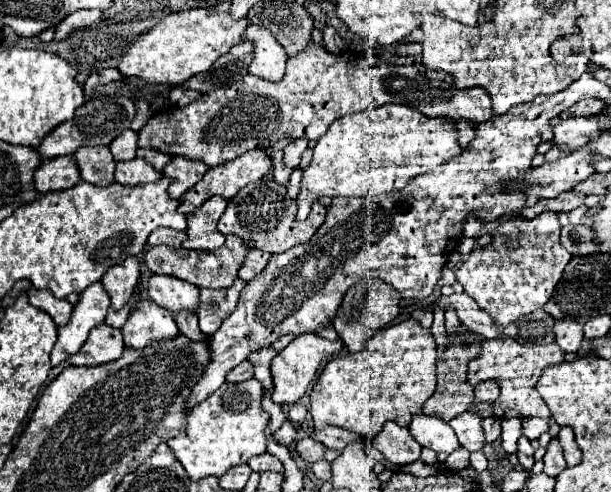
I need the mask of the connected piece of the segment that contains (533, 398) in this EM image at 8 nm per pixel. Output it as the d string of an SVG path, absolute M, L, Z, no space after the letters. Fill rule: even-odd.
M496 338L482 342L480 358L472 360L468 364L468 382L472 386L484 382L484 380L496 380L500 386L500 398L496 398L494 404L494 416L496 418L528 418L528 416L540 416L550 418L548 406L542 402L540 394L536 392L536 382L542 376L542 370L550 364L564 362L564 352L558 344L520 344L512 338Z

